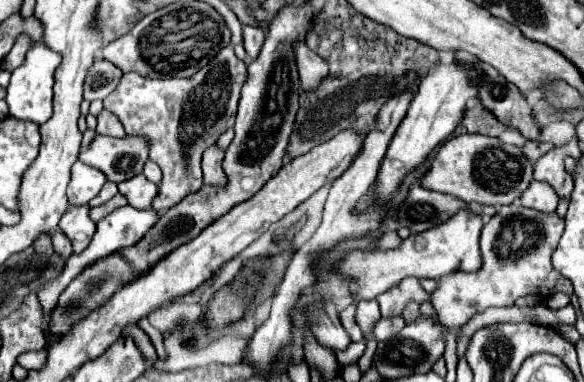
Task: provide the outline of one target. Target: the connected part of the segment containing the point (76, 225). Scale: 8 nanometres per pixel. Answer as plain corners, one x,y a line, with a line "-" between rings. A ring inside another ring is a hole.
69,206
69,212
59,222
59,230
71,240
73,252
81,254
95,232
95,224
89,220
89,206

